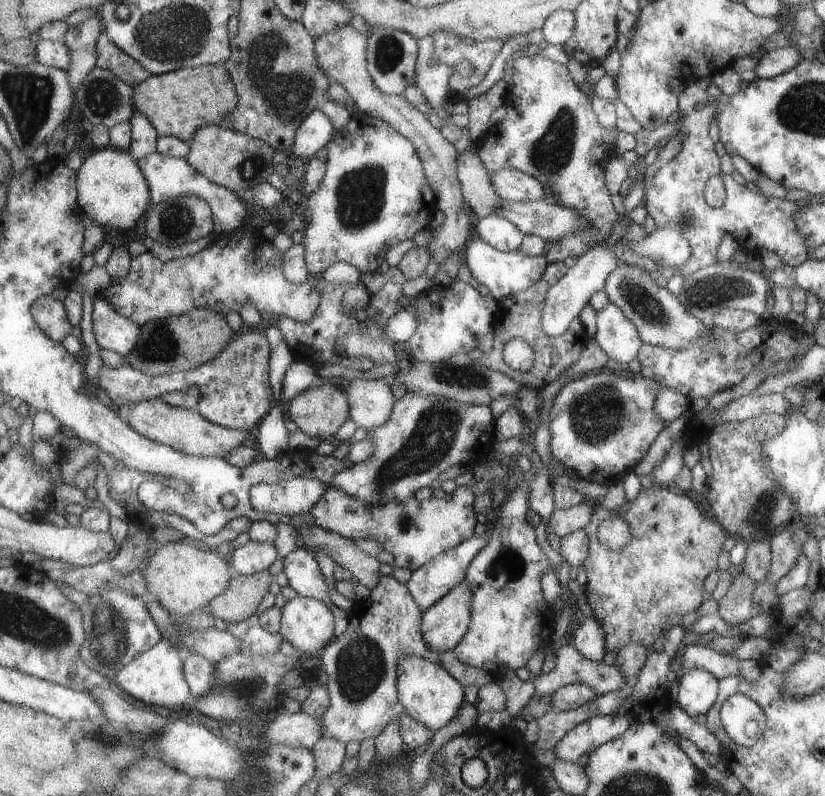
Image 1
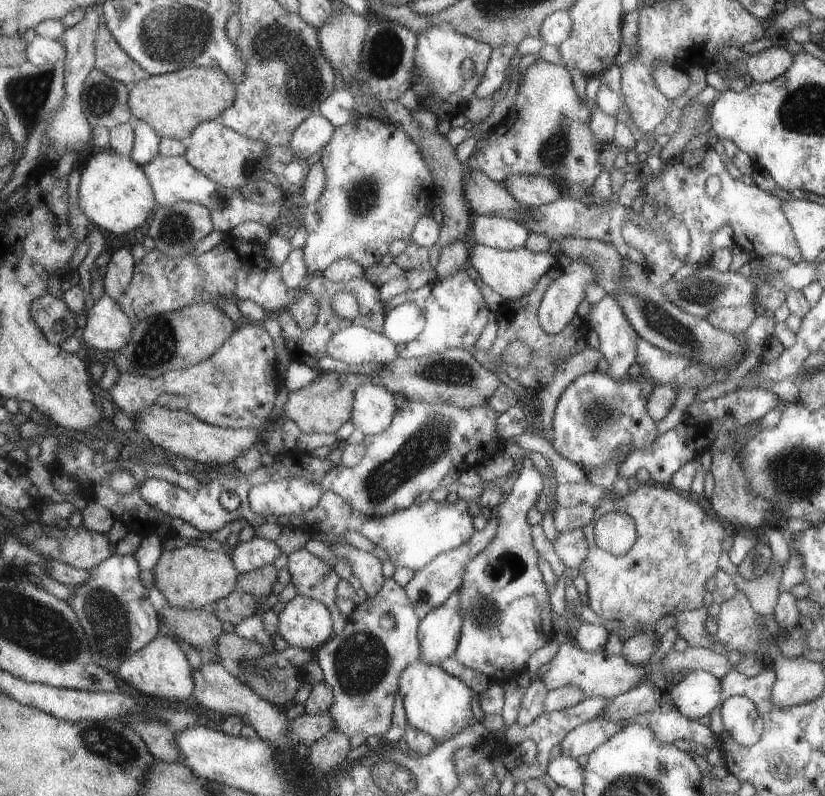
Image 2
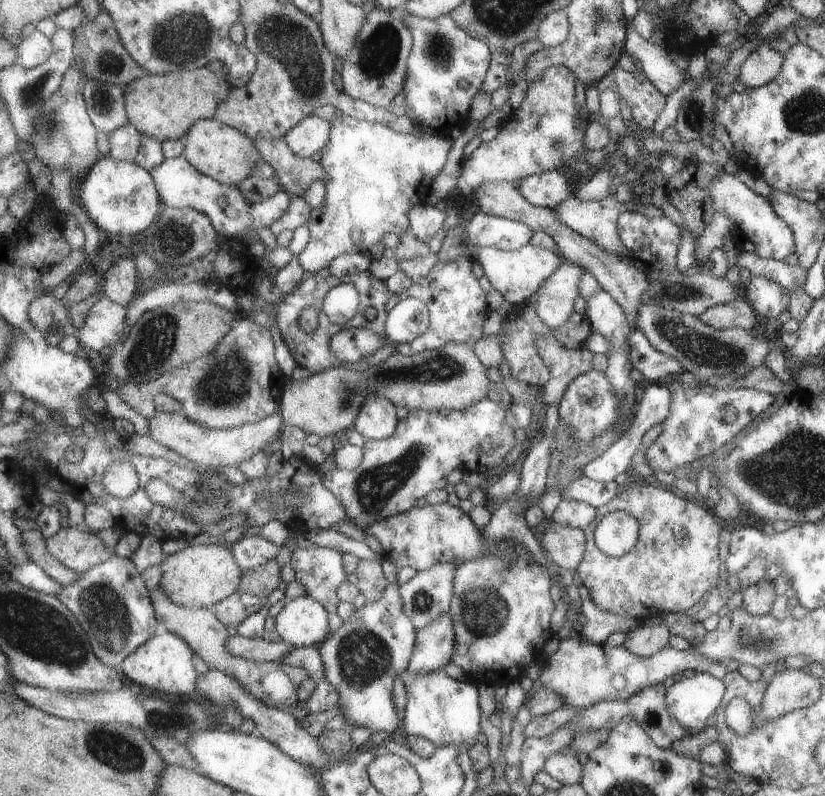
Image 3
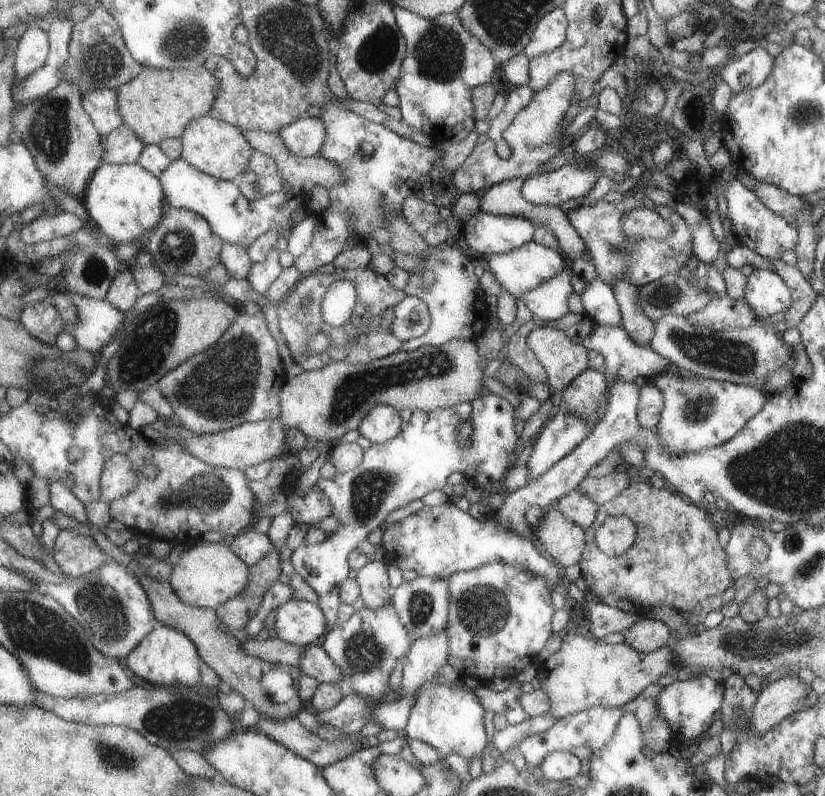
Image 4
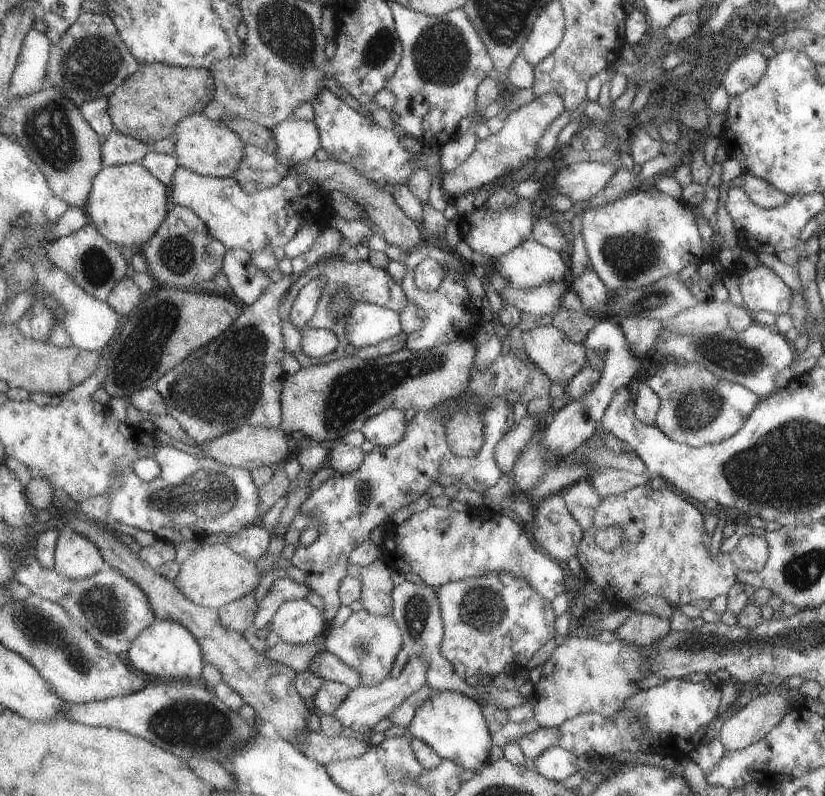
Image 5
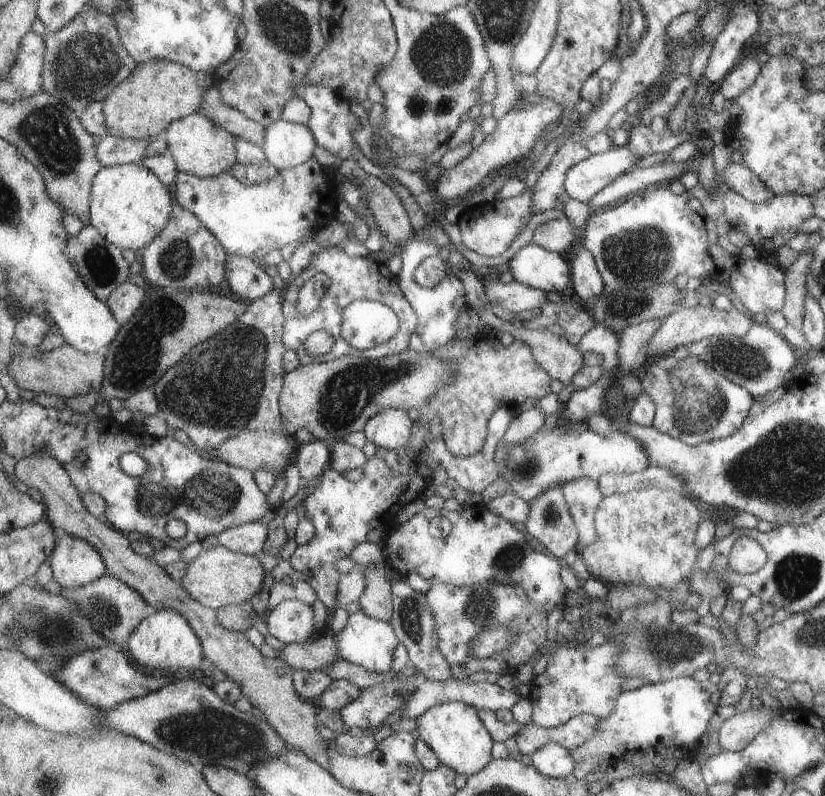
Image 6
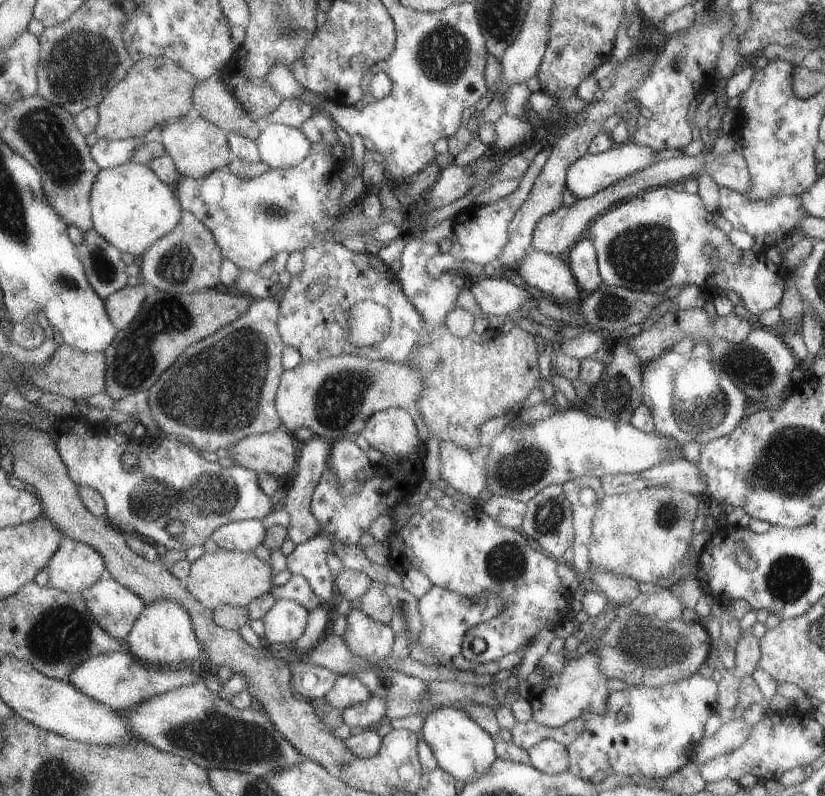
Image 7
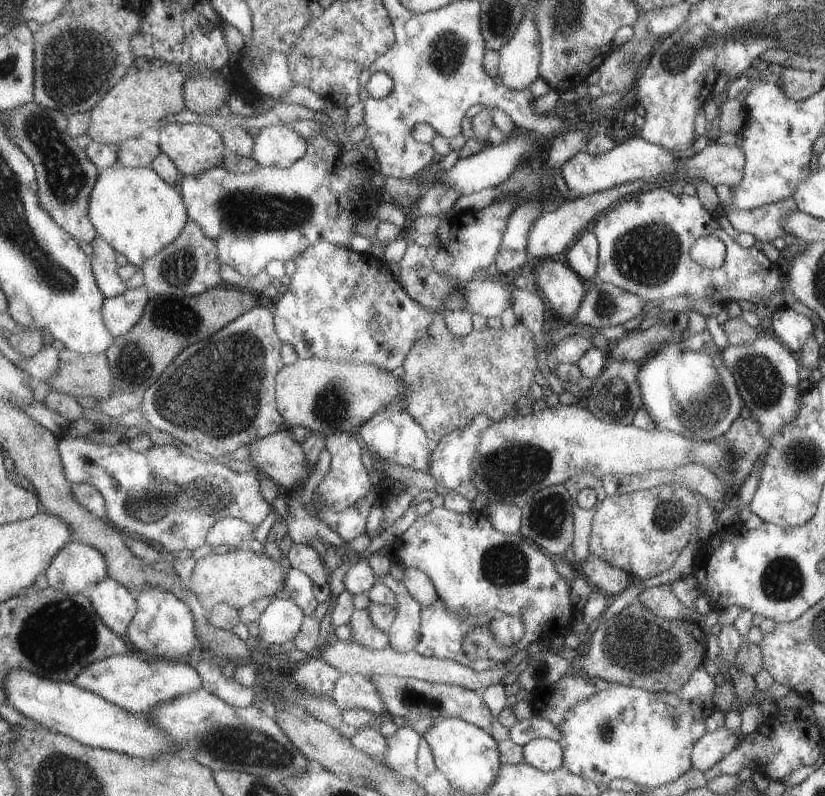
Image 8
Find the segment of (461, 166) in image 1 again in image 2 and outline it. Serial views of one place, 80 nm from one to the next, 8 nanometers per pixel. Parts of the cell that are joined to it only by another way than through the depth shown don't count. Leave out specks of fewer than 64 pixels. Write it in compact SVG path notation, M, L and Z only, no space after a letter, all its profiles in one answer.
M483 171L464 178L464 191L474 215L493 215L515 219L529 207L521 204L503 183L490 179Z

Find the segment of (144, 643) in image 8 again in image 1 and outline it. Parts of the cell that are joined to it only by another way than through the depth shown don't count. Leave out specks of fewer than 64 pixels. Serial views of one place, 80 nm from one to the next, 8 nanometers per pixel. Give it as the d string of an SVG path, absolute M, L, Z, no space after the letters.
M167 639L159 640L153 648L145 650L133 662L123 666L117 674L116 682L135 699L162 709L177 708L183 706L187 700L191 701L191 688L185 675L183 656L177 650L177 646Z

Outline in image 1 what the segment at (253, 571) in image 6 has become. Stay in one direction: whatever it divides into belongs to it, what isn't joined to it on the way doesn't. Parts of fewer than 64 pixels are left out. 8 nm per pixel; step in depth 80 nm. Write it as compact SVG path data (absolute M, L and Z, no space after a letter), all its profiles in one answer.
M187 541L163 545L150 566L141 570L147 578L147 591L156 594L159 604L170 616L187 616L200 609L207 609L212 601L223 594L233 578L233 571L224 552L203 551L189 545Z

